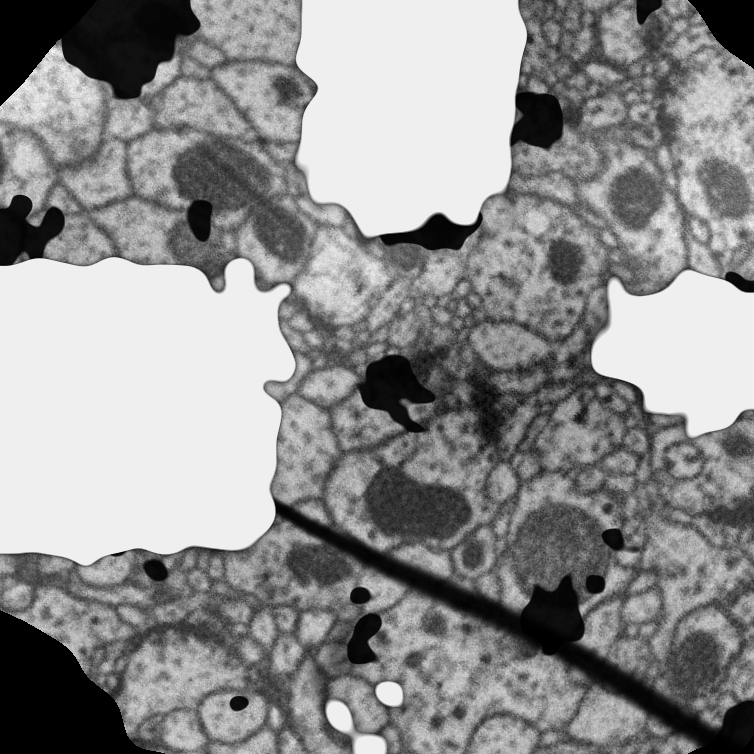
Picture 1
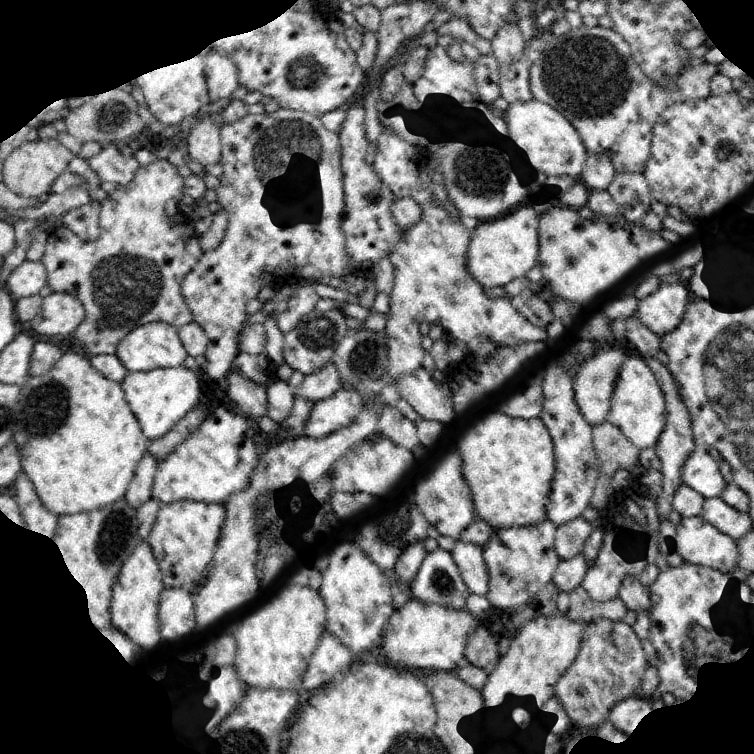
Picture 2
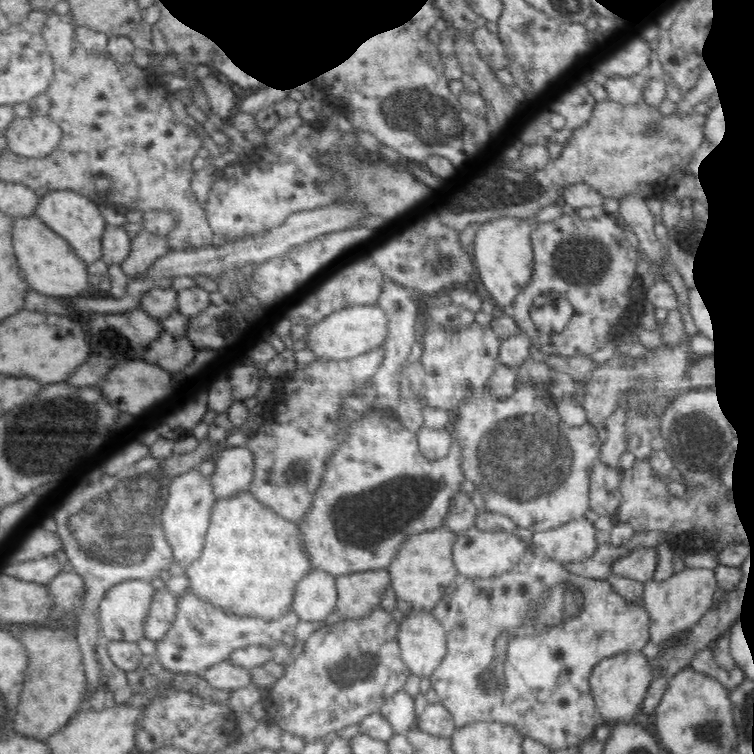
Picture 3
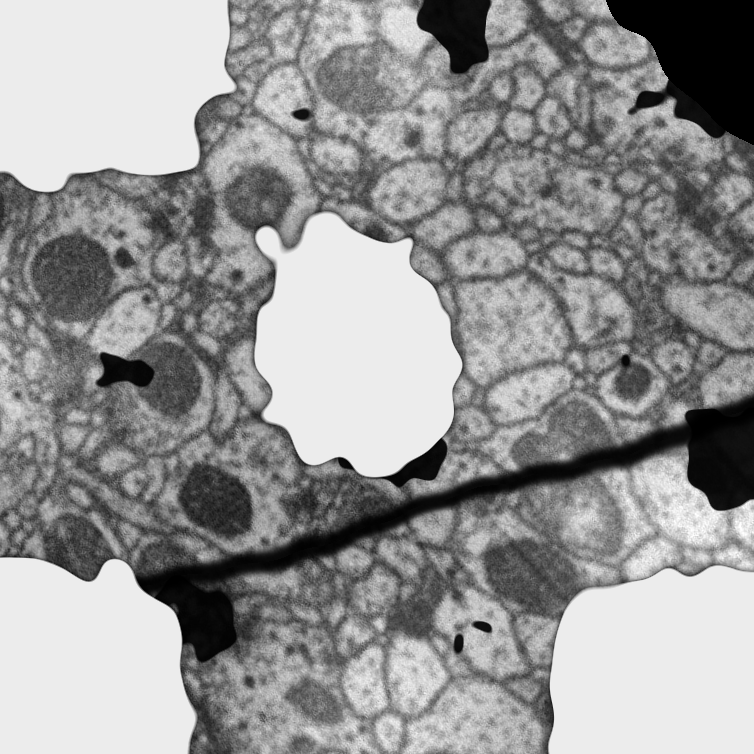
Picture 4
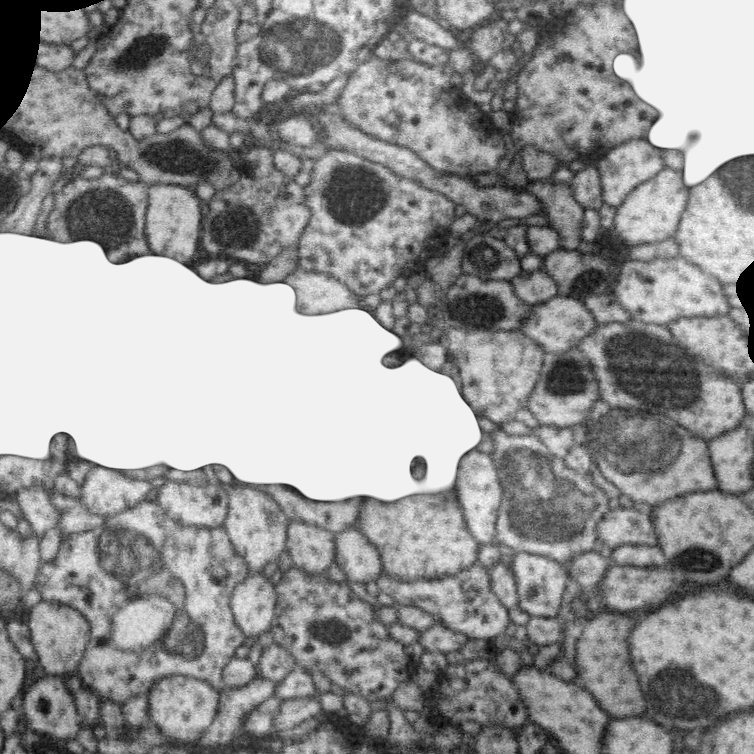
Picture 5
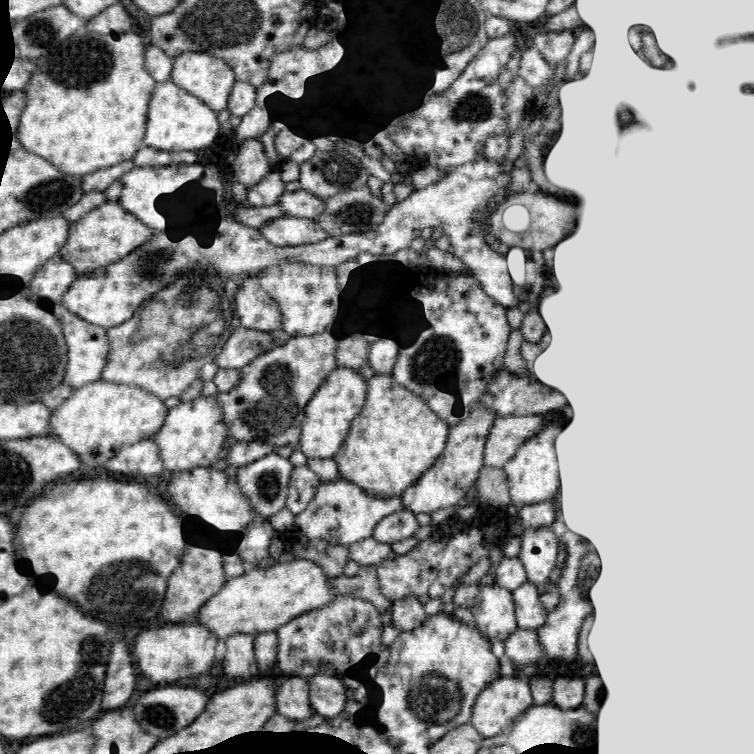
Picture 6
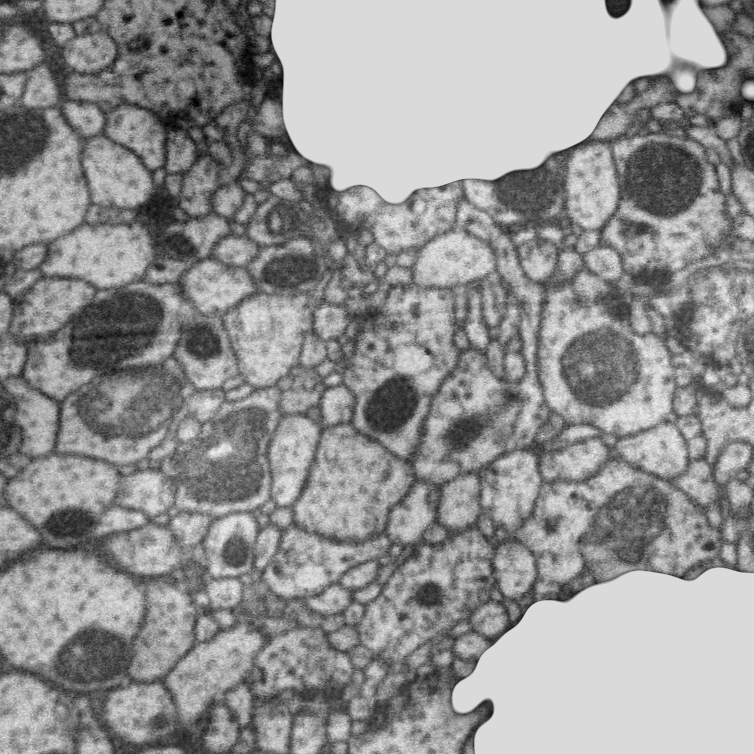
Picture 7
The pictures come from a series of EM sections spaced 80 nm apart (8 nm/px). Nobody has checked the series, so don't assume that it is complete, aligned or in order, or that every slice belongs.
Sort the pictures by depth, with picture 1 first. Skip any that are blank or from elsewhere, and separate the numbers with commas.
1, 3, 5, 7, 4, 6, 2

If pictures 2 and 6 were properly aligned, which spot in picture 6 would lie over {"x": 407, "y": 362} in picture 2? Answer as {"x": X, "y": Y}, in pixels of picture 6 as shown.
{"x": 395, "y": 242}

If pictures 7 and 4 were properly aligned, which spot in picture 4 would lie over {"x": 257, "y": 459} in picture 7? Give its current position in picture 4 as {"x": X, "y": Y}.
{"x": 552, "y": 425}

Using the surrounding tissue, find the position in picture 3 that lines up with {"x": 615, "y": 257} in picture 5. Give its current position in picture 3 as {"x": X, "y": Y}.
{"x": 94, "y": 317}

